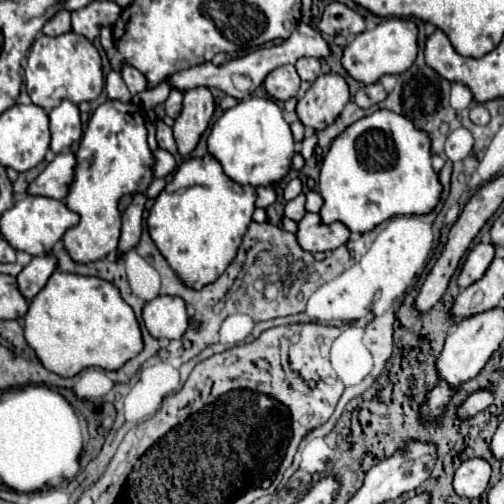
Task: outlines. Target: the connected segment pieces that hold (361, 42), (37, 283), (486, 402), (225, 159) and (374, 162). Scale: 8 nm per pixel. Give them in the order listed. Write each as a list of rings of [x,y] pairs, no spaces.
[[[388,18],[388,20],[380,22],[374,30],[368,30],[368,32],[358,34],[344,48],[342,66],[360,84],[374,84],[384,74],[400,74],[400,72],[406,72],[414,64],[414,60],[416,60],[416,52],[418,52],[416,34],[418,34],[418,30],[416,30],[416,24],[412,20]]]
[[[36,256],[22,268],[22,272],[16,276],[20,294],[26,300],[32,300],[46,284],[50,274],[56,270],[56,258],[54,256]]]
[[[478,390],[478,392],[470,394],[470,396],[468,396],[468,400],[460,406],[458,416],[460,416],[462,420],[472,418],[476,412],[480,412],[480,410],[488,408],[488,406],[492,404],[492,398],[494,398],[494,396],[492,396],[492,390]]]
[[[244,98],[214,122],[208,136],[208,152],[222,164],[230,180],[254,188],[272,186],[290,172],[294,140],[288,122],[282,118],[280,106],[272,98]]]
[[[376,110],[360,118],[332,142],[322,162],[318,178],[318,190],[324,198],[322,222],[342,222],[350,232],[370,232],[392,216],[432,212],[442,186],[430,160],[428,134],[416,130],[404,116],[392,110]]]

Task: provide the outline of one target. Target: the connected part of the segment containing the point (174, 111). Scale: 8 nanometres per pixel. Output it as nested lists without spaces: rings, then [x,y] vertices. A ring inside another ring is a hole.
[[[172,90],[172,94],[168,96],[168,100],[164,102],[166,104],[166,114],[170,118],[176,118],[182,110],[182,92],[180,90]]]

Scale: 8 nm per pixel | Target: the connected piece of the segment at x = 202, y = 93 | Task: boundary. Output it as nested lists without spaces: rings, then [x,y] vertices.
[[[208,88],[184,90],[184,110],[174,120],[174,138],[182,156],[188,156],[196,148],[215,108],[215,99]]]

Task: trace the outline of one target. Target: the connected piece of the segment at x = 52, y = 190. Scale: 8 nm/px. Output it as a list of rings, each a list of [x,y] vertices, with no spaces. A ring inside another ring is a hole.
[[[72,152],[56,154],[54,160],[44,168],[44,172],[34,182],[28,184],[26,192],[32,196],[64,200],[74,178],[74,166],[76,166],[76,158]]]

